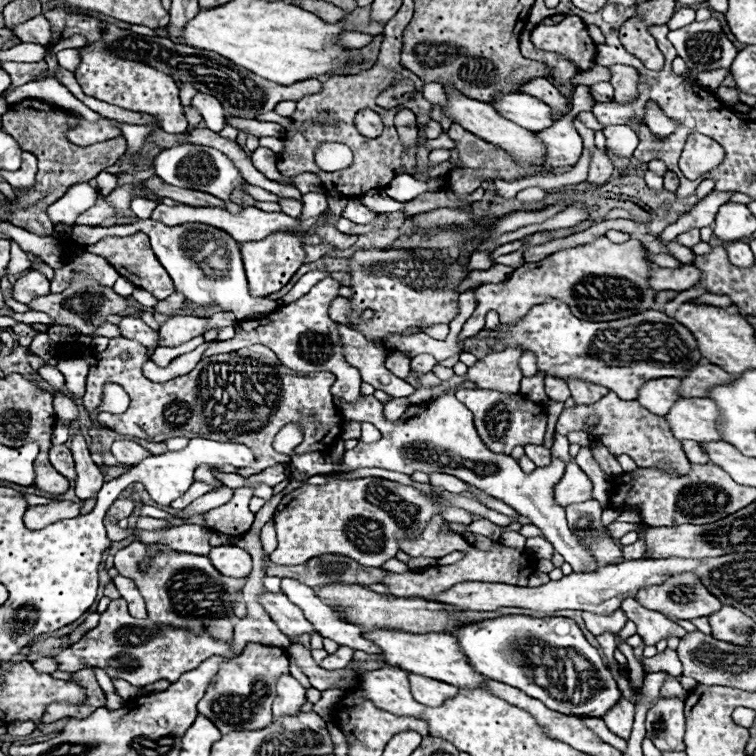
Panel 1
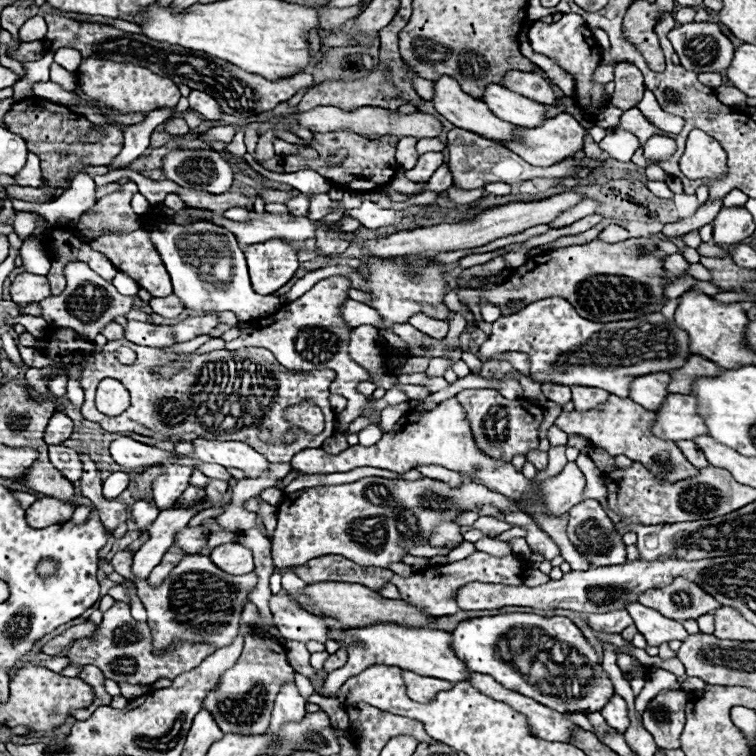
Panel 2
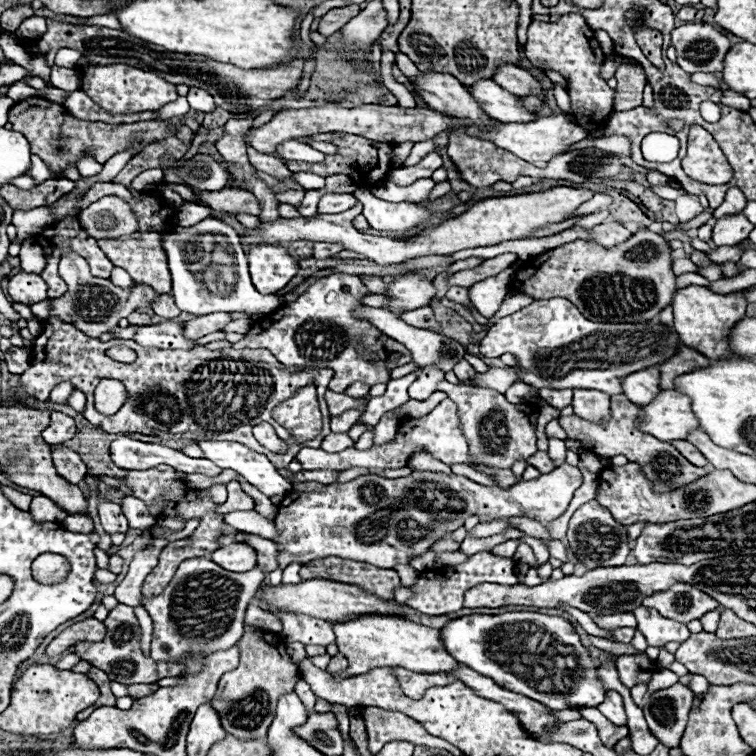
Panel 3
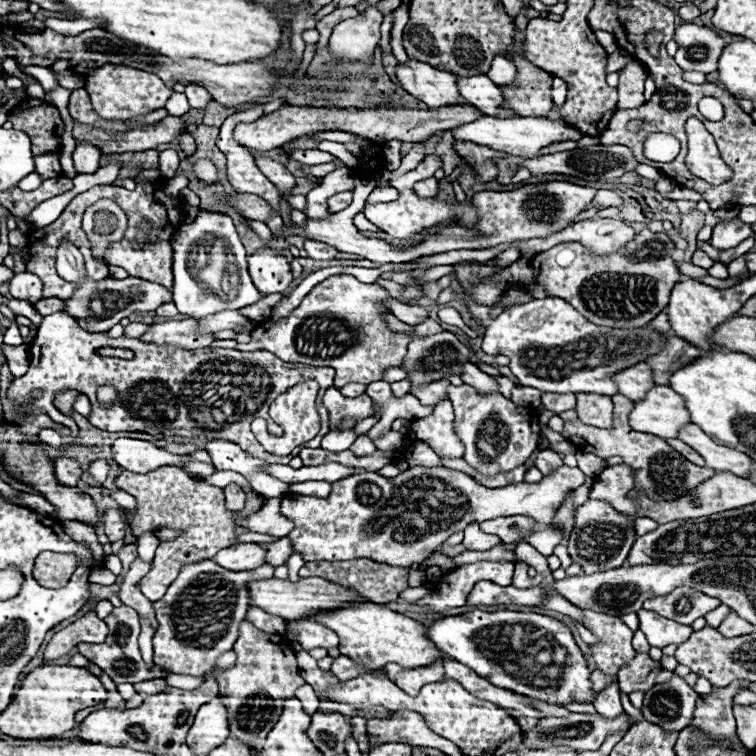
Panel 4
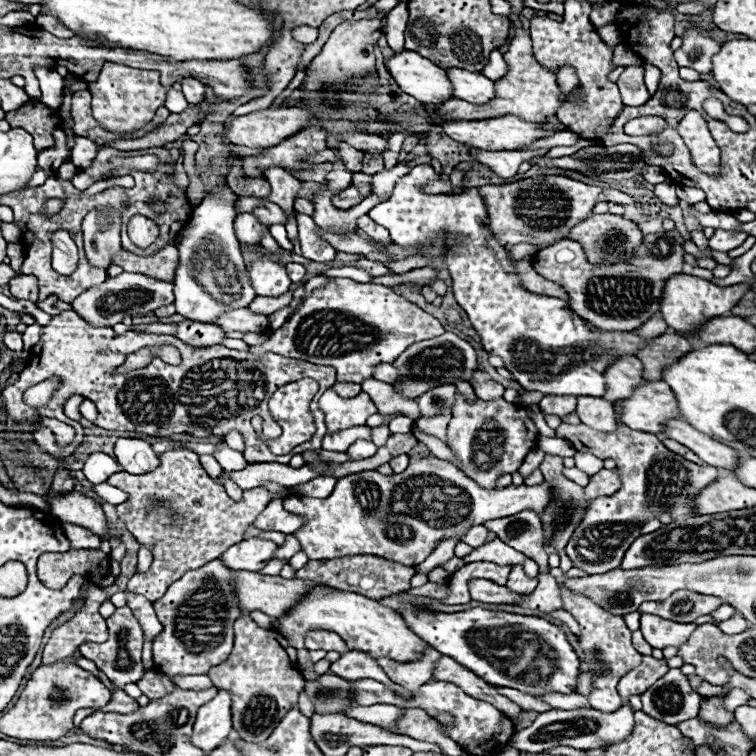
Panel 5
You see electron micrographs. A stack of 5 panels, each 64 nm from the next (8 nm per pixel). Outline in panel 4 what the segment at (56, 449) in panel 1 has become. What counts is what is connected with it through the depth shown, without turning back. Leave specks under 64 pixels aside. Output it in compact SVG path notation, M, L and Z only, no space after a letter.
M60 456L54 462L54 474L56 474L58 484L62 484L62 486L76 486L82 470L78 468L78 462L76 460L66 458L66 456Z

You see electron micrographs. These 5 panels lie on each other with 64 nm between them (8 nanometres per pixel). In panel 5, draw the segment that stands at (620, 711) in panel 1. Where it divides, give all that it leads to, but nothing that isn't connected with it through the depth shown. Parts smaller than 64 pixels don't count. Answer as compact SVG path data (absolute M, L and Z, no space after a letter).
M560 586L560 596L562 596L564 610L568 610L580 624L578 646L582 652L578 656L580 662L584 662L586 670L592 674L592 690L588 694L588 702L592 708L598 708L602 712L614 712L614 708L622 706L622 700L616 692L618 680L642 662L642 654L636 652L636 648L630 642L632 632L626 628L624 616L610 614L608 610L598 606L592 598L584 594L576 594L566 586Z

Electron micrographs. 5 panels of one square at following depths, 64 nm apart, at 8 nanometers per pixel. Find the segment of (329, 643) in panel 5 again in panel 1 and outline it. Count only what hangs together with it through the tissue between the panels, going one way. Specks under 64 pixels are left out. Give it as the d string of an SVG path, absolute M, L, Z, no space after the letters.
M266 592L266 594L262 594L260 602L266 608L268 616L280 626L282 634L286 634L290 640L296 640L304 634L310 634L310 636L318 634L314 630L314 624L306 620L304 612L296 604L292 604L286 594Z

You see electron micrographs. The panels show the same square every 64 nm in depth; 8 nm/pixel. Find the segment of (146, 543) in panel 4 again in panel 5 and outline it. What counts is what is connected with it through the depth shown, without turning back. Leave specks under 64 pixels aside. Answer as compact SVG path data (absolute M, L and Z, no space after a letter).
M140 546L140 550L138 550L138 572L146 574L148 568L150 568L150 564L152 564L152 552L150 552L150 548Z

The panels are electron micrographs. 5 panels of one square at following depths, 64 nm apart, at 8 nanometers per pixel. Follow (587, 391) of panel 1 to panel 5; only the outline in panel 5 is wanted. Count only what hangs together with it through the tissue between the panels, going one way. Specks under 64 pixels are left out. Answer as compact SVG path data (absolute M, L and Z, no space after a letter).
M578 396L576 414L580 416L582 424L600 430L600 432L616 432L618 422L614 418L614 404L606 402L604 398L594 396Z

